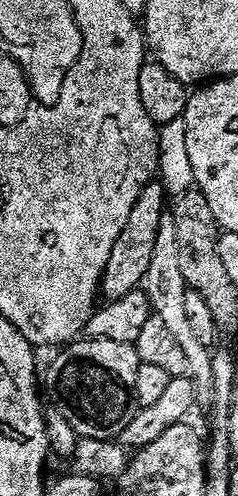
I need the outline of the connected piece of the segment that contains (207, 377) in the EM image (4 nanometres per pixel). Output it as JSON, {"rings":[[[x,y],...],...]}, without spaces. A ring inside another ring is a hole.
{"rings":[[[163,213],[160,228],[156,232],[156,245],[152,247],[152,260],[148,260],[148,272],[144,272],[140,288],[148,296],[153,313],[158,314],[160,320],[164,320],[168,332],[176,336],[176,344],[180,344],[180,348],[183,349],[184,356],[188,359],[188,377],[194,382],[197,401],[209,403],[213,392],[212,350],[211,347],[197,342],[184,313],[184,292],[188,287],[183,274],[180,273],[180,248],[176,245],[176,224],[173,213]]]}

